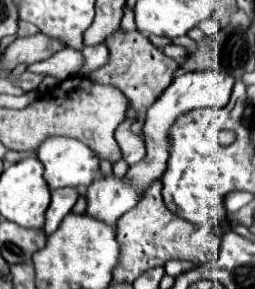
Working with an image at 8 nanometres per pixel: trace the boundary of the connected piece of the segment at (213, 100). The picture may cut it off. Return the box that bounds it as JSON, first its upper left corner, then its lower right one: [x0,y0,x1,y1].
[124,70,234,193]

